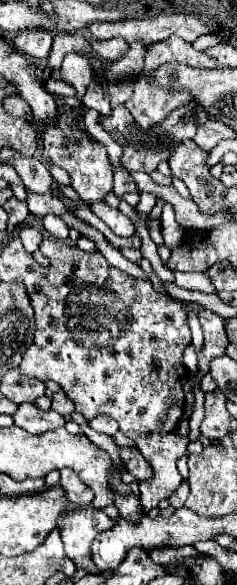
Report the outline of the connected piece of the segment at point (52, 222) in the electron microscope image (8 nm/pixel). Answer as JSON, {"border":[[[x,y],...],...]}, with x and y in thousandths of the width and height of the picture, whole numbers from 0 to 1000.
{"border":[[[194,366],[186,376],[177,376],[194,397],[219,403],[219,407],[245,407],[245,410],[278,410],[287,407],[287,386],[278,379],[245,369],[245,366]]]}

